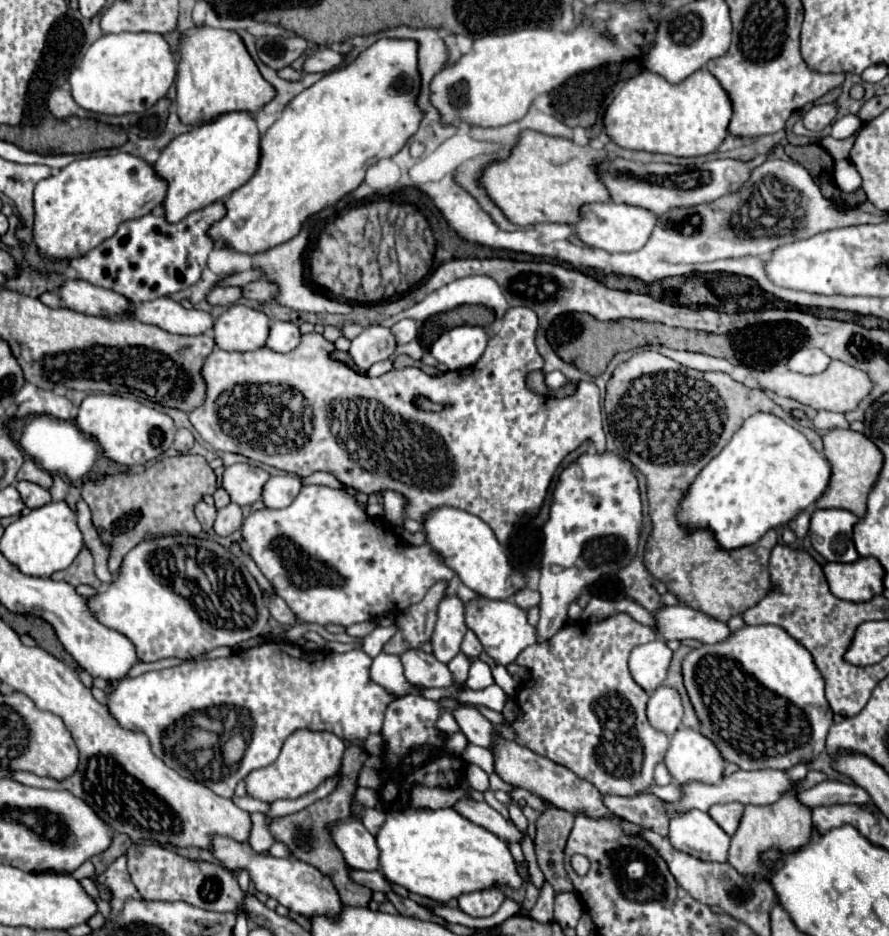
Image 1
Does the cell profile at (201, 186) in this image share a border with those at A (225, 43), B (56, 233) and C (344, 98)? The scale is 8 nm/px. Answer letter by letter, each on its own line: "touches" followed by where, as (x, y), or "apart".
A: touches (225, 112)
B: touches (165, 179)
C: touches (253, 174)

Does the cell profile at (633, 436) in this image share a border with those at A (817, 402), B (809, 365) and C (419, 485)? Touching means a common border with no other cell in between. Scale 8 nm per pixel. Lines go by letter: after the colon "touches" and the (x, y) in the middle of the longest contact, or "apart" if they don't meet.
A: touches (764, 390)
B: apart
C: touches (601, 405)

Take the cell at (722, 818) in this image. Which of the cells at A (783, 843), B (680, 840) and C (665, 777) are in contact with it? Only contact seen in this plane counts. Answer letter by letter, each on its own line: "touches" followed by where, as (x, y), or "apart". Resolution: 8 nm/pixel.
A: touches (738, 821)
B: touches (718, 825)
C: apart

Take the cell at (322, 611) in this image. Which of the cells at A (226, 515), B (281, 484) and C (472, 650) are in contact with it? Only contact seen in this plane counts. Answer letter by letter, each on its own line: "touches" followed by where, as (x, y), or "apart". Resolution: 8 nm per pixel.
A: touches (242, 523)
B: touches (288, 505)
C: apart

